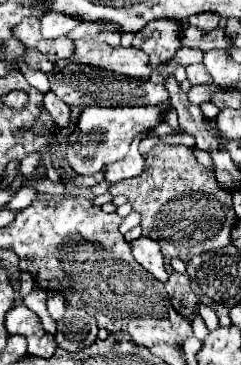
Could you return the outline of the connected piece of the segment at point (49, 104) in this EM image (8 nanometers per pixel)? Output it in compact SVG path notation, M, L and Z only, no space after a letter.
M48 92L48 94L44 96L44 108L50 112L50 116L54 118L54 122L56 122L60 128L66 128L66 126L68 126L70 108L68 108L68 104L64 104L54 92Z

